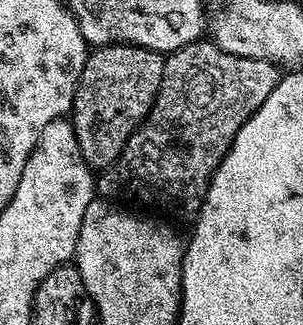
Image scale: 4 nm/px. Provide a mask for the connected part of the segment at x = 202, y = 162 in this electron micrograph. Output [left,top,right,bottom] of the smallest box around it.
[97,40,279,215]

